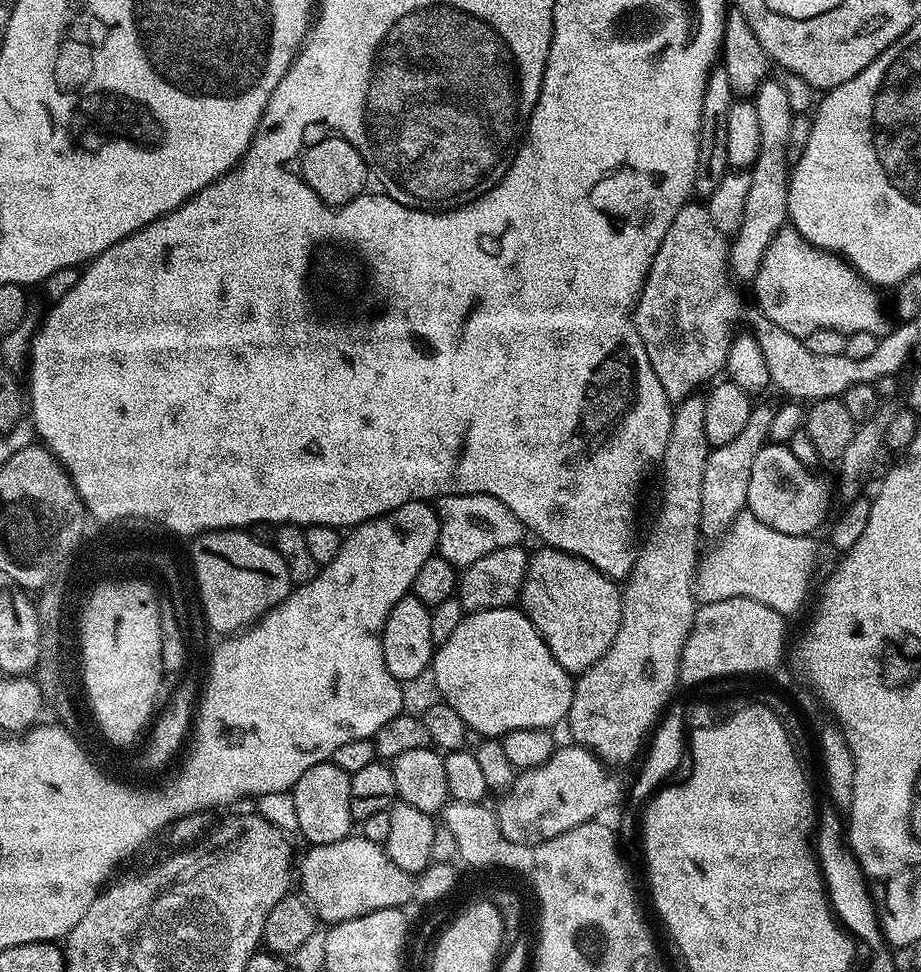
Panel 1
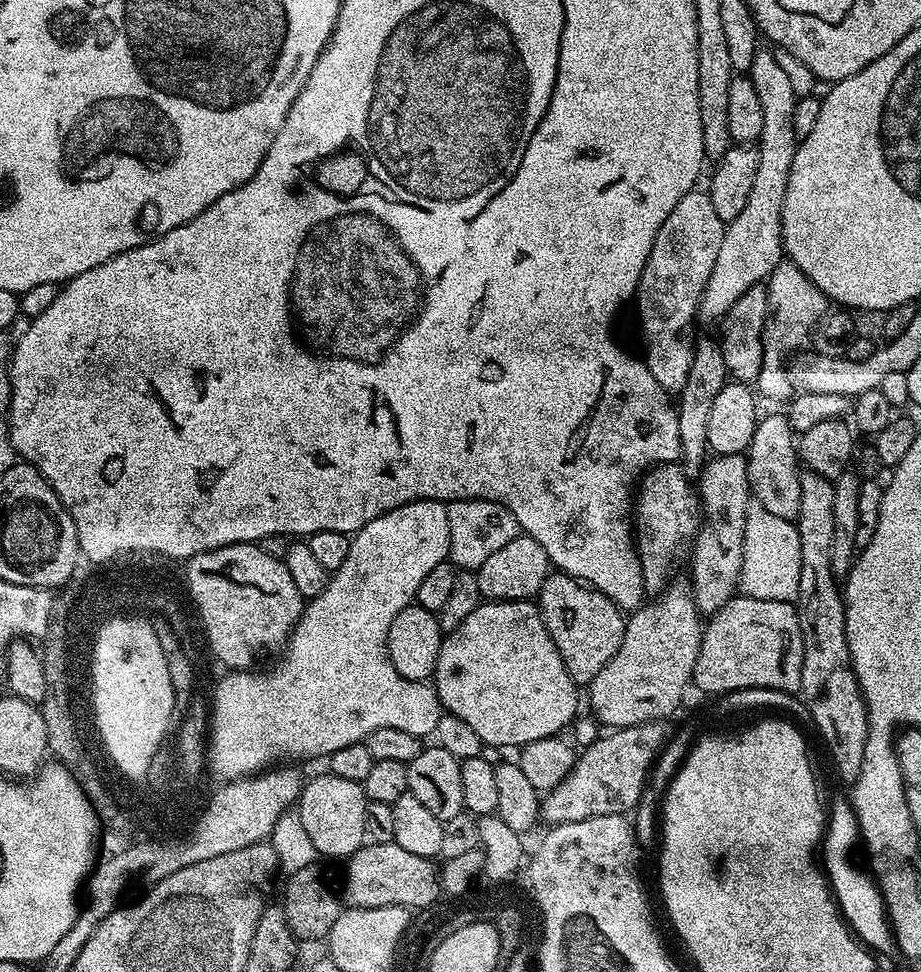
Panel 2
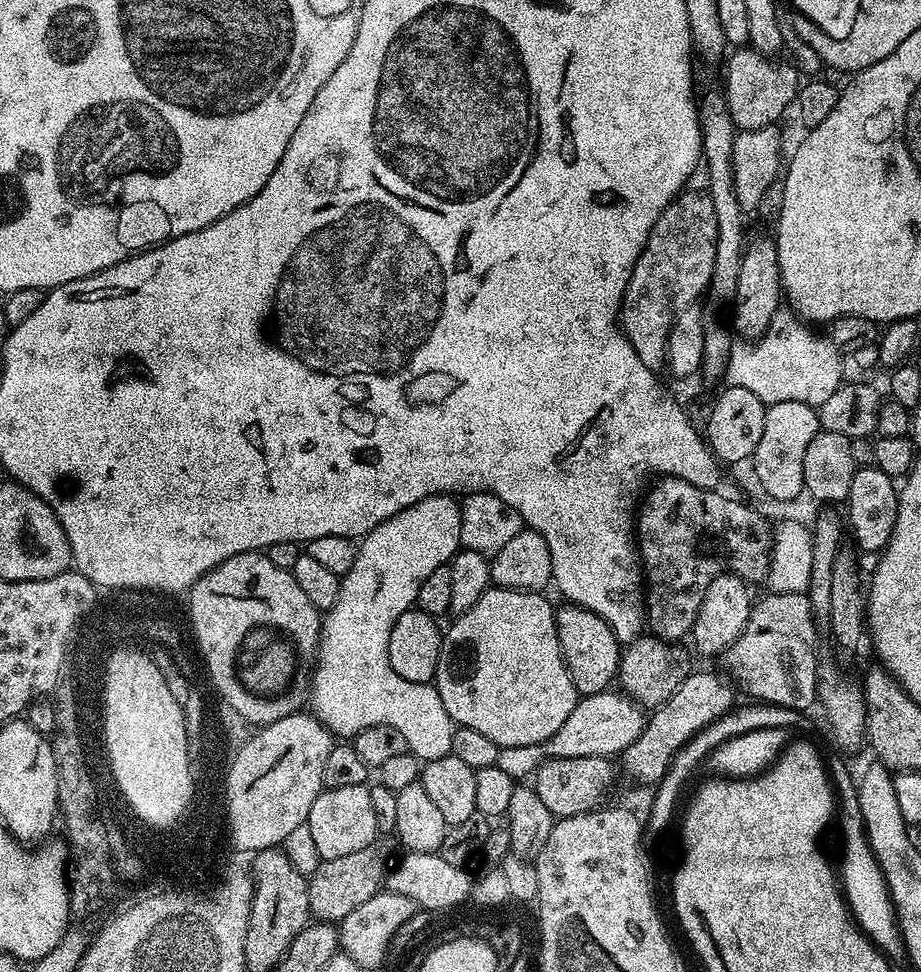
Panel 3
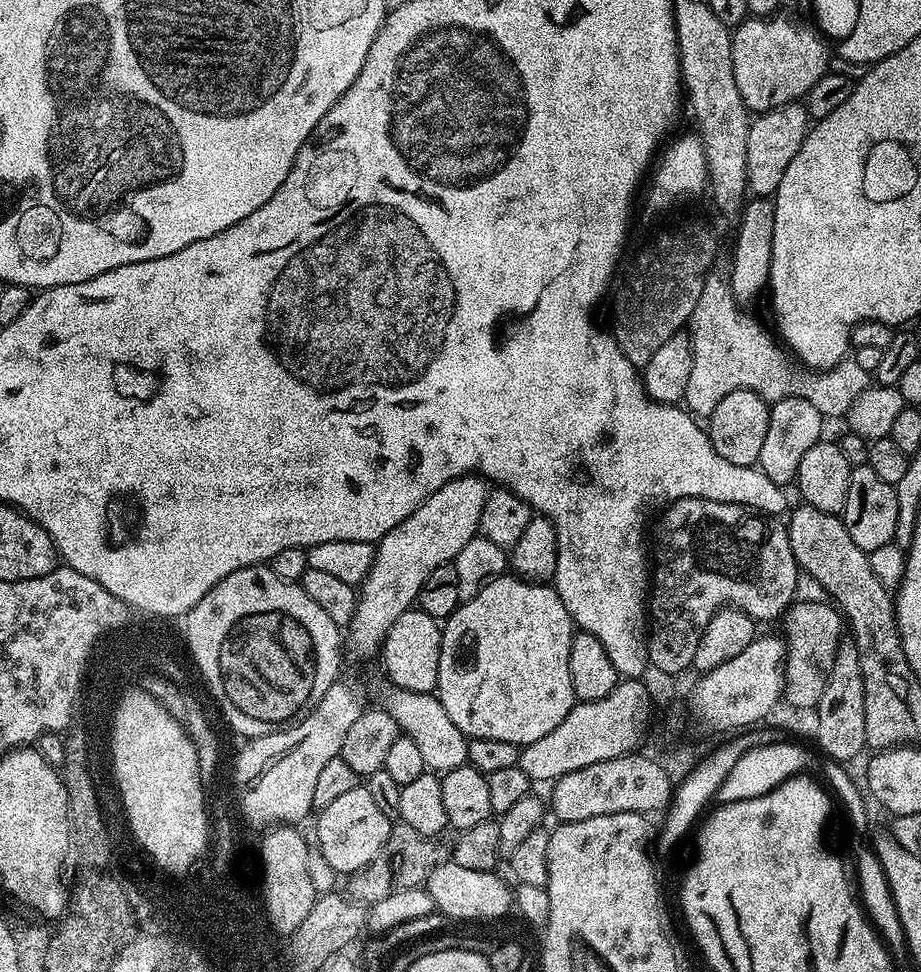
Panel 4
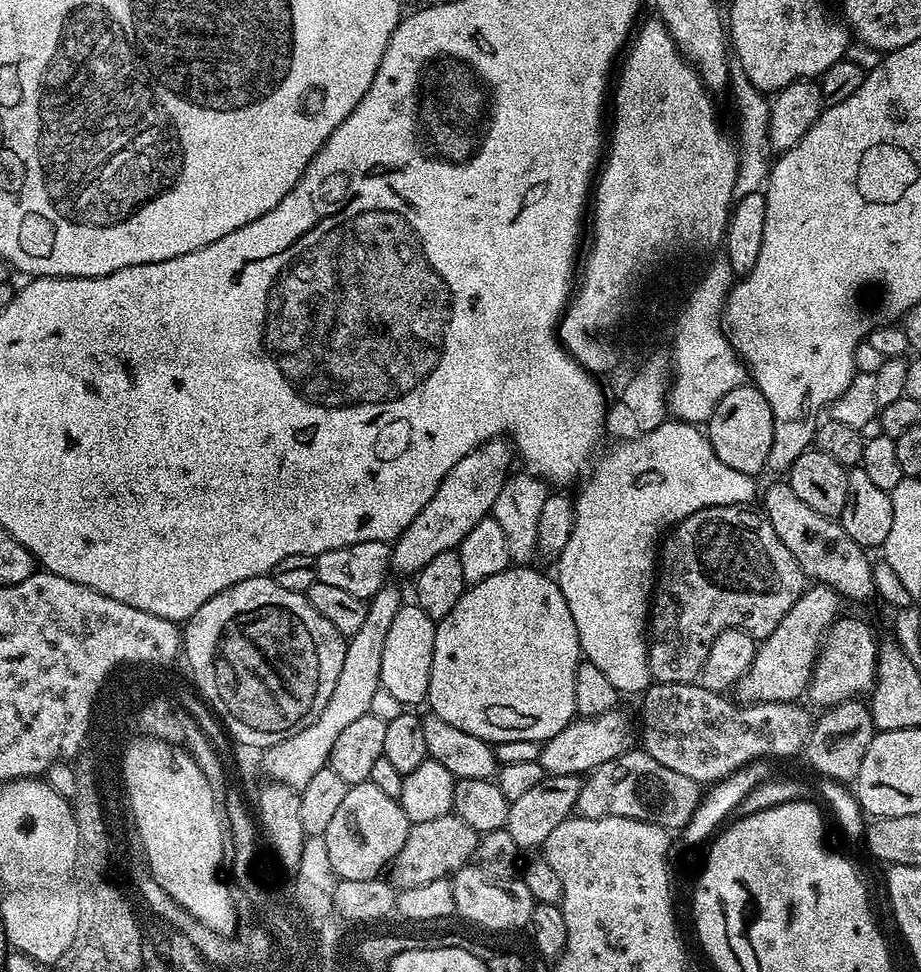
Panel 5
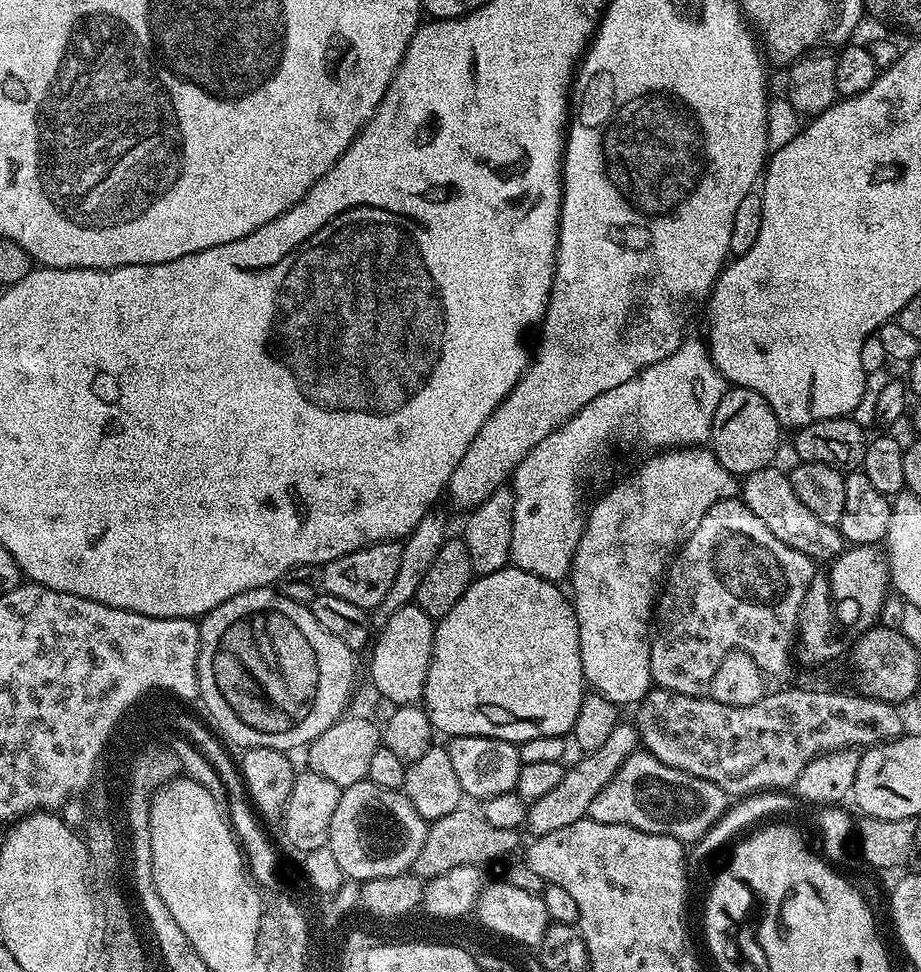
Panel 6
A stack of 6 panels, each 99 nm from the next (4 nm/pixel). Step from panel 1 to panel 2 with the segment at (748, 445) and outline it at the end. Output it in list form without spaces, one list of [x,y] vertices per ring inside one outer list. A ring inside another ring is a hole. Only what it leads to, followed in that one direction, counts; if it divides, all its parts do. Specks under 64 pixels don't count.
[[[713,455],[703,465],[698,477],[698,495],[702,505],[702,523],[691,545],[690,591],[696,603],[696,611],[710,617],[722,610],[722,606],[726,606],[737,595],[740,587],[746,514],[750,503],[747,459],[743,455]]]

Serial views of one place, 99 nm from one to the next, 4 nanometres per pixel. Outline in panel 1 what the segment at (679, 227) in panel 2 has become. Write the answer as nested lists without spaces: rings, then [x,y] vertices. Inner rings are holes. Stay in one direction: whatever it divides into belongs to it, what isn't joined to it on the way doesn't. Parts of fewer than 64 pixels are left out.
[[[700,202],[684,204],[670,230],[666,230],[666,238],[662,238],[662,246],[650,266],[650,274],[634,313],[642,346],[646,346],[646,358],[650,358],[650,366],[654,366],[658,382],[662,382],[662,390],[666,390],[668,399],[673,402],[685,400],[724,372],[732,338],[738,332],[736,323],[744,316],[743,298],[728,285],[729,241],[710,222],[707,207],[696,203]]]

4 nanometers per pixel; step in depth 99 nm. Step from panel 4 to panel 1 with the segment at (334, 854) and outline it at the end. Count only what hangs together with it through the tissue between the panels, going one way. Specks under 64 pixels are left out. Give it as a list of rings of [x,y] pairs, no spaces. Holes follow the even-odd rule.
[[[331,762],[310,766],[290,791],[294,810],[298,813],[299,835],[305,836],[309,845],[330,844],[353,835],[352,776],[349,772],[338,770],[338,766]]]

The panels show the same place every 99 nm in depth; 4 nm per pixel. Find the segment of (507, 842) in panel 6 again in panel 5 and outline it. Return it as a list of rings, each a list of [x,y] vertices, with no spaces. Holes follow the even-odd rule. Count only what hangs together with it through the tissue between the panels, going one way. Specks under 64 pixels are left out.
[[[454,814],[434,818],[430,822],[412,824],[406,834],[406,842],[402,842],[402,850],[392,859],[390,865],[390,873],[392,872],[390,883],[392,887],[397,890],[403,890],[410,886],[426,886],[426,882],[451,877],[459,868],[465,867],[475,857],[477,839],[478,834],[473,828],[466,826],[466,822],[462,822],[462,818],[458,818]]]

